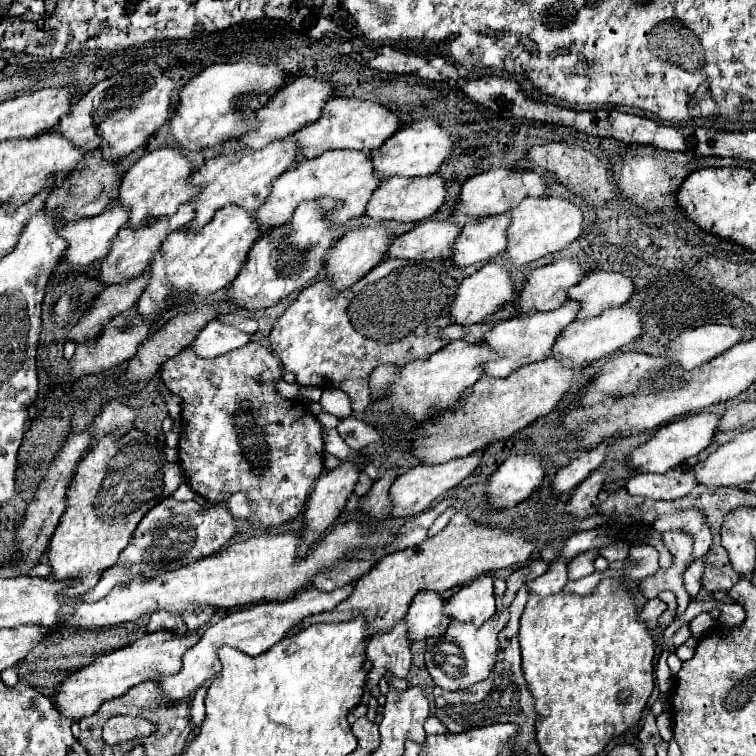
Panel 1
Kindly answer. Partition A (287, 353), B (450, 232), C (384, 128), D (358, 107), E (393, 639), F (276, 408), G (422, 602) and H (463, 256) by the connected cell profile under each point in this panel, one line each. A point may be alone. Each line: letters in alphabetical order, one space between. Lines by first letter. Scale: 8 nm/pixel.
A
B
C D
E
F
G
H

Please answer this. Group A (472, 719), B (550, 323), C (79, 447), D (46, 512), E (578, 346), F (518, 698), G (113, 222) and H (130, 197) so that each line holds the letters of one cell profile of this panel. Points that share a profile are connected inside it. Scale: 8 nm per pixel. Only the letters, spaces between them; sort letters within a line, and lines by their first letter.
A F
B
C D
E
G
H

